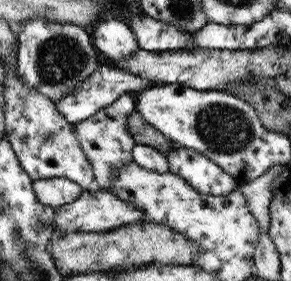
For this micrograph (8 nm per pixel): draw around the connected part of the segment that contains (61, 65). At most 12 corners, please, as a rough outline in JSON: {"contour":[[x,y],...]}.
{"contour":[[22,21],[17,73],[56,102],[98,67],[89,29]]}

